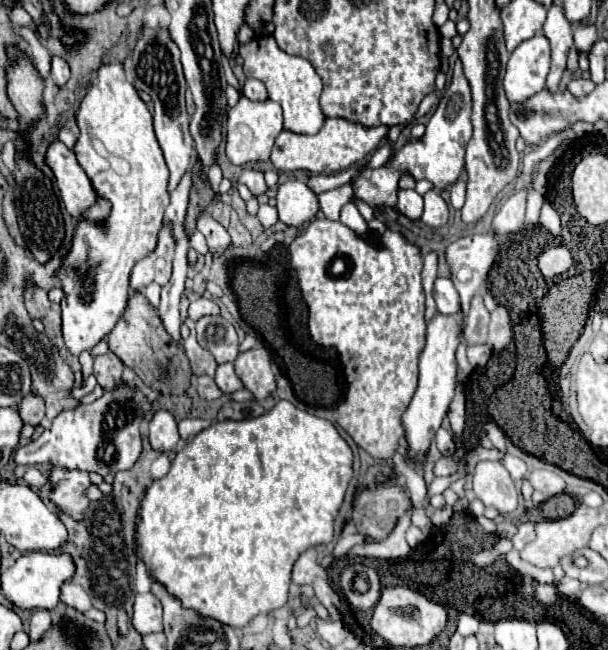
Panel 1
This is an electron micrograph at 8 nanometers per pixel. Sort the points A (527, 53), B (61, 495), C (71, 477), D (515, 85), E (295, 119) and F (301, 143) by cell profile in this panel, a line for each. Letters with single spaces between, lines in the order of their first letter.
A D
B C
E
F

